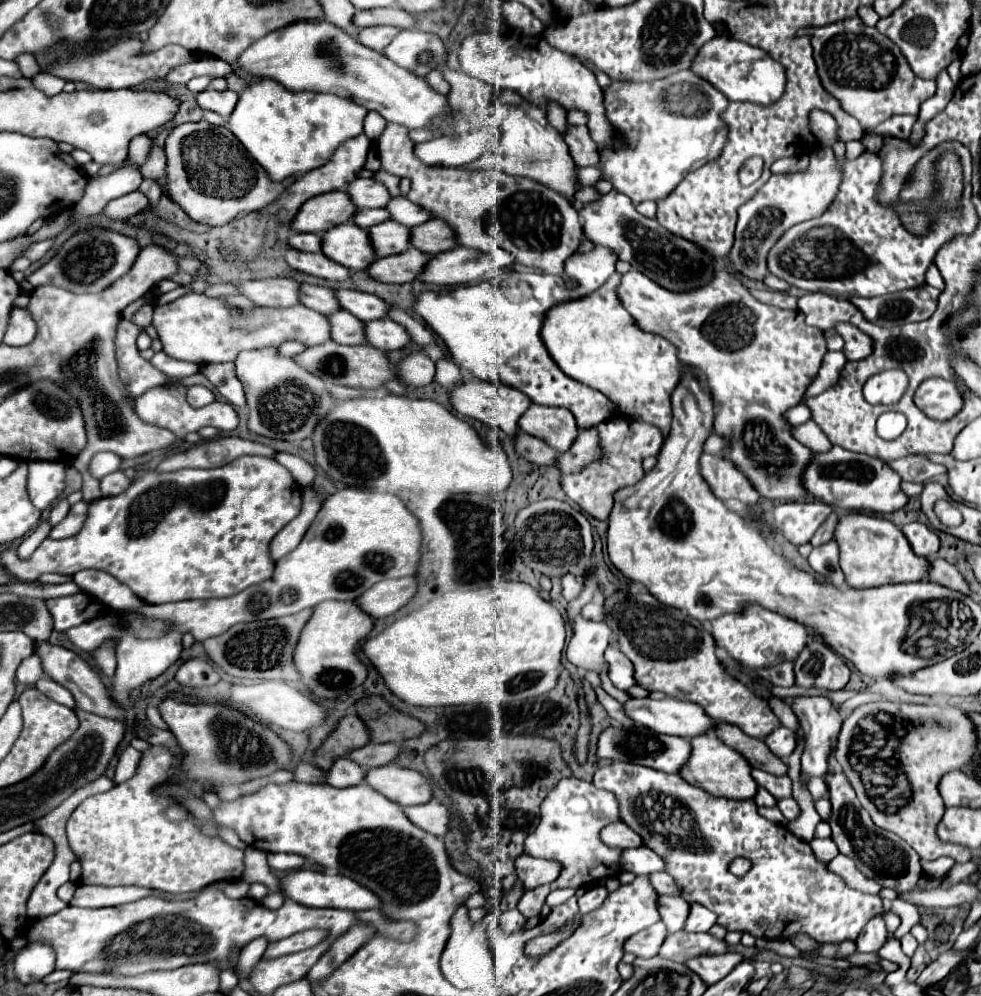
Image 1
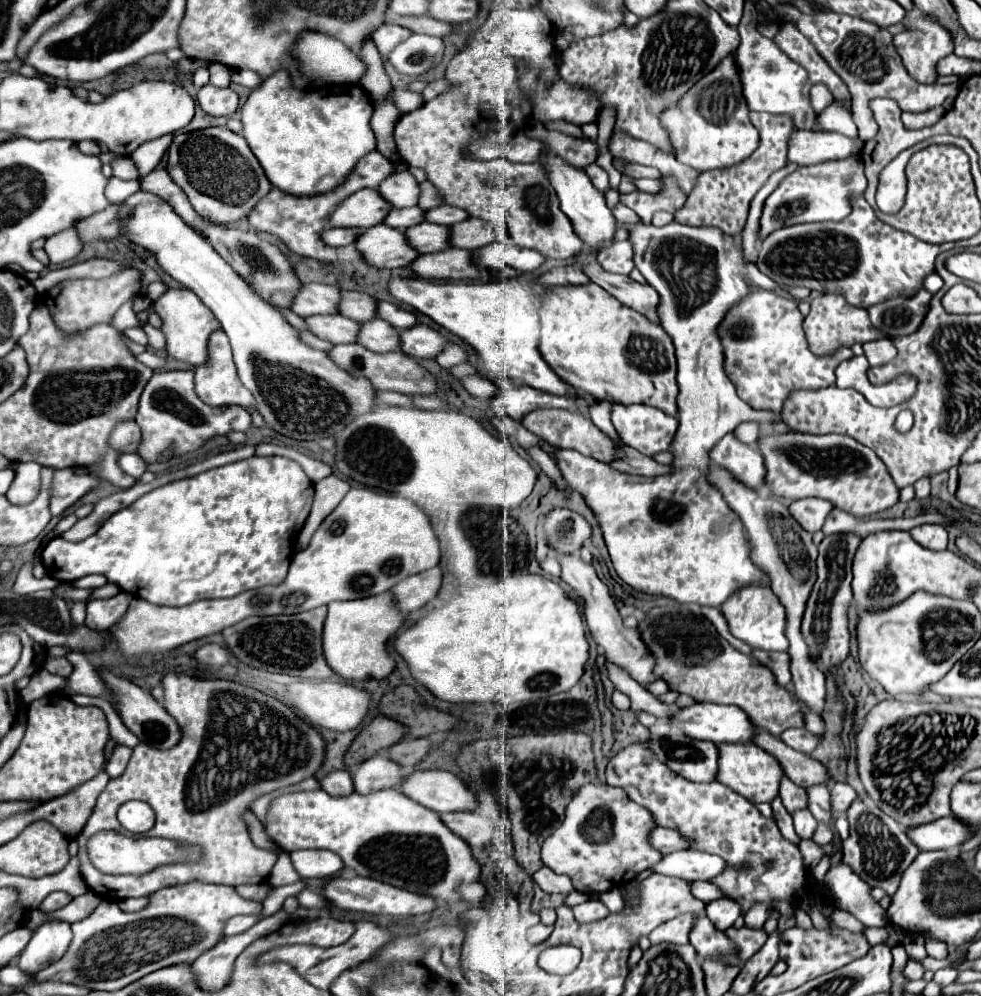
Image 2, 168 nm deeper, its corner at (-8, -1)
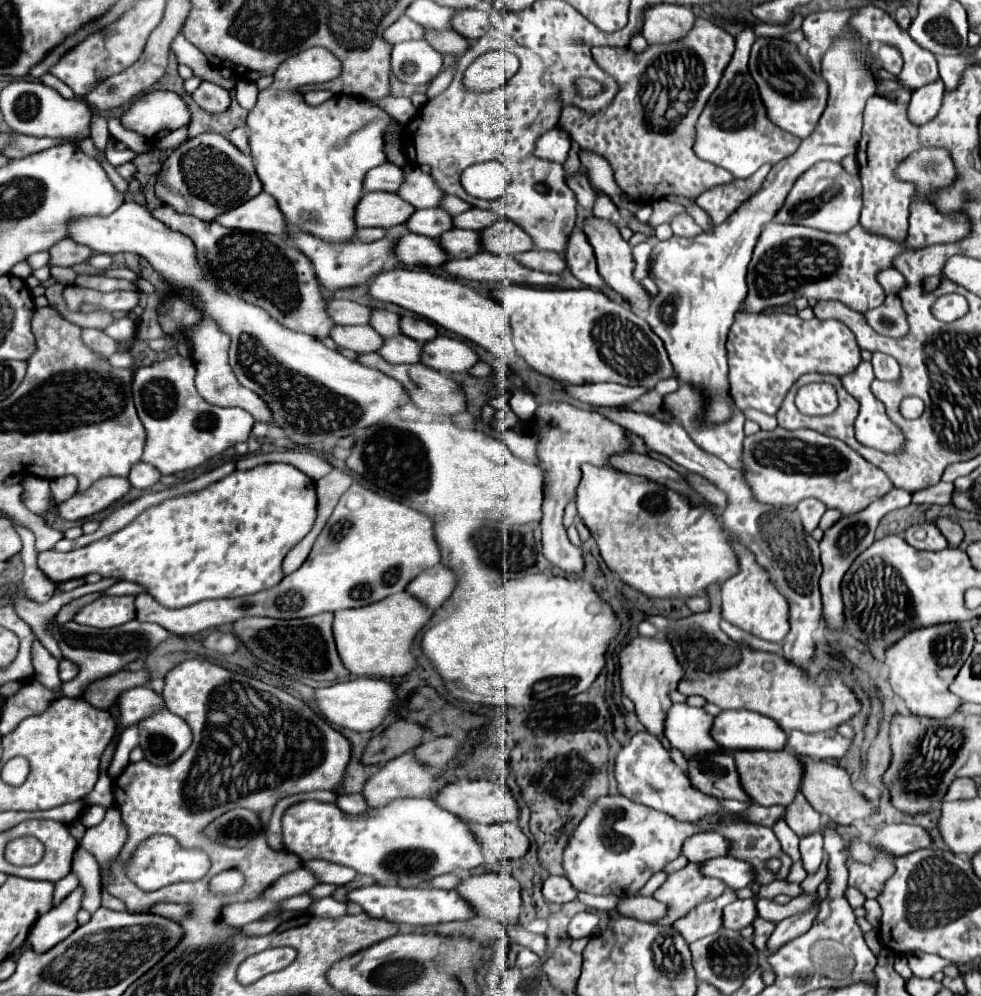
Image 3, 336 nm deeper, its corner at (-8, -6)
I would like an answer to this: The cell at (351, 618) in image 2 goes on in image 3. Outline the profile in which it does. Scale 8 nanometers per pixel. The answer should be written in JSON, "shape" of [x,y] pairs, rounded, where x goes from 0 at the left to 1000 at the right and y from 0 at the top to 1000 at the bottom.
{"shape":[[[410,593],[406,597],[398,597],[398,601],[389,601],[379,605],[377,609],[353,611],[340,615],[340,642],[349,664],[363,680],[408,680],[416,678],[424,670],[424,662],[420,658],[420,644],[424,636],[436,626],[440,613],[432,609],[422,597]]]}

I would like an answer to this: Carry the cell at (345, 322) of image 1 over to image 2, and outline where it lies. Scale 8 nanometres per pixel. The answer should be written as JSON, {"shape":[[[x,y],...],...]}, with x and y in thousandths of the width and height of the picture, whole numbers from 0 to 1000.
{"shape":[[[379,319],[367,325],[363,343],[379,353],[400,353],[406,349],[406,333],[396,323]]]}

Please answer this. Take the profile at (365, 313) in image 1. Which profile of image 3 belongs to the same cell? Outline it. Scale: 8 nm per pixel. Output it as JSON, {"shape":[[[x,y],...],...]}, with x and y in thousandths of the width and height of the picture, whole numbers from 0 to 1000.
{"shape":[[[410,318],[410,334],[424,340],[424,342],[440,342],[446,338],[446,332],[440,324],[432,322],[432,320],[426,320],[426,318]]]}

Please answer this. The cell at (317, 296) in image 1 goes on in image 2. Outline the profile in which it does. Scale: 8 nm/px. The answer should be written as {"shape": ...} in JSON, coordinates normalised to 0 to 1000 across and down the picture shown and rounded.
{"shape":[[[349,291],[345,311],[353,319],[359,319],[363,323],[371,323],[369,317],[373,317],[373,321],[383,319],[383,301],[371,293]]]}

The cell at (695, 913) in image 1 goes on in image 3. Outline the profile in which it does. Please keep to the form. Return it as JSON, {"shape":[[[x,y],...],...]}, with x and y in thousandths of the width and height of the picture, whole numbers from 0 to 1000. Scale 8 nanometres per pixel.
{"shape":[[[752,903],[738,913],[738,931],[754,935],[767,929],[771,921],[773,921],[773,915],[771,915],[769,903]]]}

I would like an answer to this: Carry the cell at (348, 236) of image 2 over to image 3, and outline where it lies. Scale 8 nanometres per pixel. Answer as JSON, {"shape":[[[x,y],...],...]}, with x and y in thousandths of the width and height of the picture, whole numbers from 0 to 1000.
{"shape":[[[383,228],[383,230],[367,230],[365,236],[363,236],[363,242],[371,242],[371,244],[379,244],[379,242],[385,242],[393,236],[393,230],[389,228]]]}

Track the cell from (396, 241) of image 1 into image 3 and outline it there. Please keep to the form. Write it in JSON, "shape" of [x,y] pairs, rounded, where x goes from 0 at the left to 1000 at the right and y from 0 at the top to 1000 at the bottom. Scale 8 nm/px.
{"shape":[[[475,230],[455,232],[455,236],[449,238],[449,246],[451,246],[451,250],[455,250],[455,254],[459,258],[467,258],[467,260],[477,260],[479,256],[491,252],[489,234],[475,232]]]}

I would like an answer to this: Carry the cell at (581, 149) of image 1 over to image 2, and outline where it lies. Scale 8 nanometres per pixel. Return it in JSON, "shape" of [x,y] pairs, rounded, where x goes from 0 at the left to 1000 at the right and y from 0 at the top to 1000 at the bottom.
{"shape":[[[601,165],[599,169],[597,169],[597,175],[599,175],[599,179],[603,181],[603,185],[612,191],[612,193],[618,193],[622,187],[620,187],[620,175],[618,175],[618,171],[616,169],[612,169],[610,165]]]}

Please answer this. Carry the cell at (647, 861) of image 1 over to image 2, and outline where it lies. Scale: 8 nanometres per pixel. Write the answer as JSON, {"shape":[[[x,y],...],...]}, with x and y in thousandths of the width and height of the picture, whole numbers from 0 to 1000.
{"shape":[[[693,853],[685,857],[677,857],[671,867],[665,869],[665,876],[679,878],[679,880],[691,880],[697,884],[724,884],[728,878],[738,873],[736,861],[720,855],[707,855],[707,853]]]}

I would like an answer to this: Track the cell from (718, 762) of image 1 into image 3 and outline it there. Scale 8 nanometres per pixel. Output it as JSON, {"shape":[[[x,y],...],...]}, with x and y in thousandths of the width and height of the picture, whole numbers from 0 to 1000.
{"shape":[[[807,750],[795,752],[795,754],[750,754],[748,756],[750,770],[756,782],[758,794],[767,800],[773,808],[805,808],[815,796],[815,786],[820,778],[818,760],[809,756]]]}

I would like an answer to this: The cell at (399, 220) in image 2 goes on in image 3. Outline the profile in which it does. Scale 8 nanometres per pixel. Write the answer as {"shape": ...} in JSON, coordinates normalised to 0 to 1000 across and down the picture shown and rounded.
{"shape":[[[444,208],[444,210],[428,210],[420,216],[420,220],[416,220],[416,230],[420,234],[426,234],[426,236],[434,236],[434,238],[449,238],[451,234],[459,232],[463,226],[461,226],[461,218]]]}

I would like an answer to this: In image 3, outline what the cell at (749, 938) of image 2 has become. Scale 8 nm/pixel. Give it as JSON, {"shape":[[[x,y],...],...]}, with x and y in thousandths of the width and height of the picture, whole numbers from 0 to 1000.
{"shape":[[[773,921],[767,929],[769,929],[769,943],[767,943],[767,947],[769,947],[771,953],[777,955],[781,951],[781,945],[787,939],[791,929],[787,925],[783,925],[783,923],[777,923],[777,921]]]}

